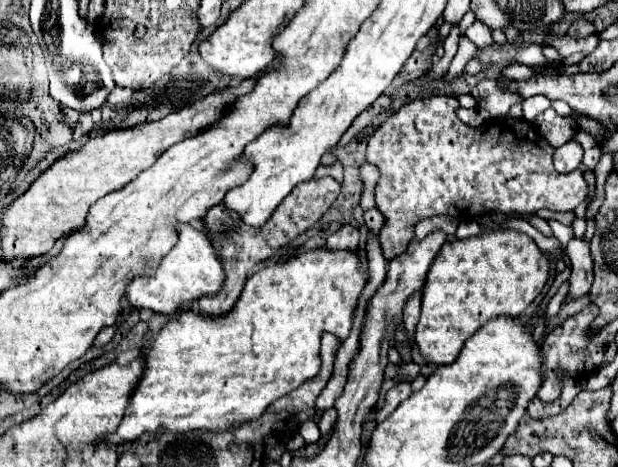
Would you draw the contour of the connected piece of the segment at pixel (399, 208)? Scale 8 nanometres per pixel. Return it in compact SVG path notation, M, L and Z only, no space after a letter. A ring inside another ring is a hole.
M455 96L415 98L387 116L385 122L369 136L365 156L381 172L375 194L377 210L385 216L385 226L381 230L381 250L385 258L395 258L405 252L409 238L415 236L415 224L423 218L453 216L467 222L491 212L535 214L541 208L551 212L569 212L575 210L587 196L587 182L581 170L569 174L555 172L555 148L539 134L535 122L527 122L525 118L493 118L473 128L457 118L459 108L461 104Z

